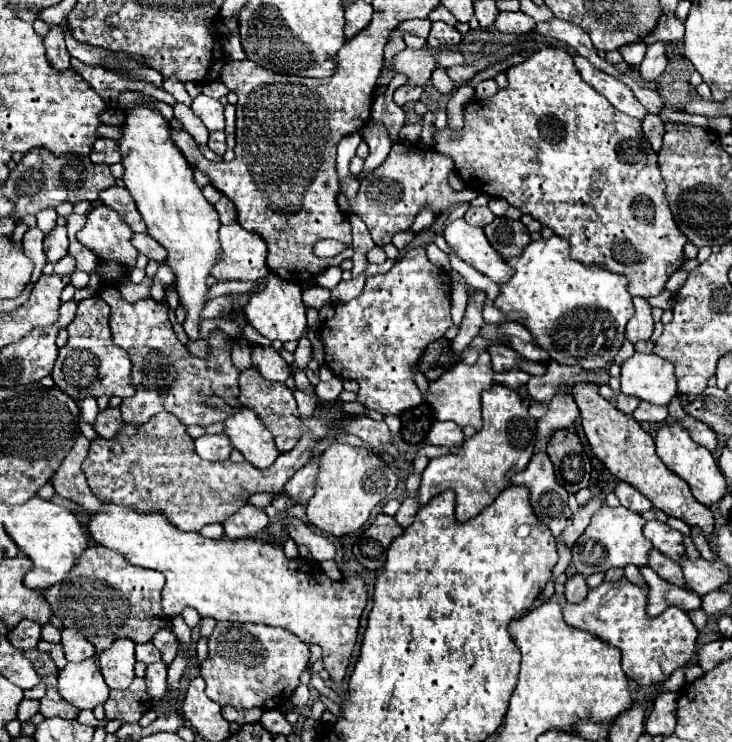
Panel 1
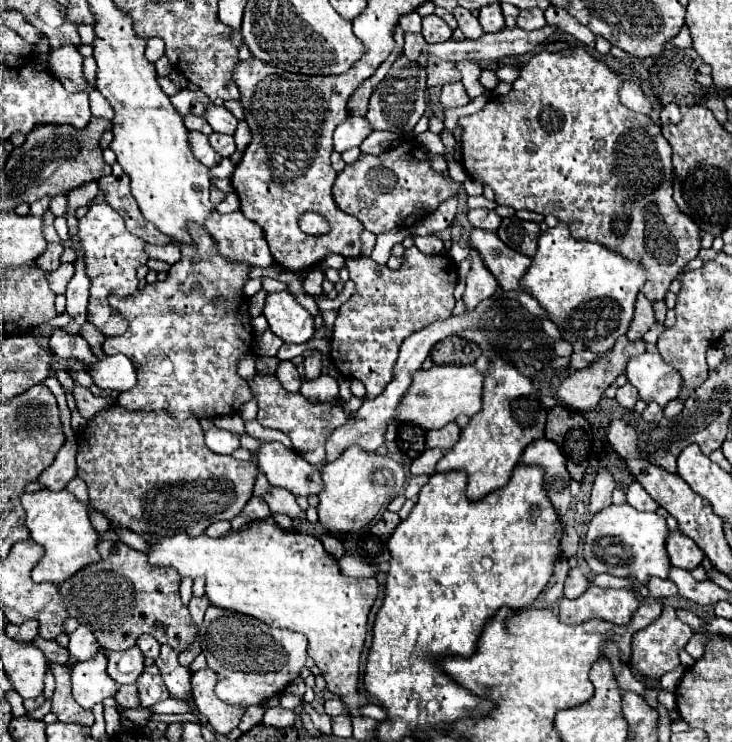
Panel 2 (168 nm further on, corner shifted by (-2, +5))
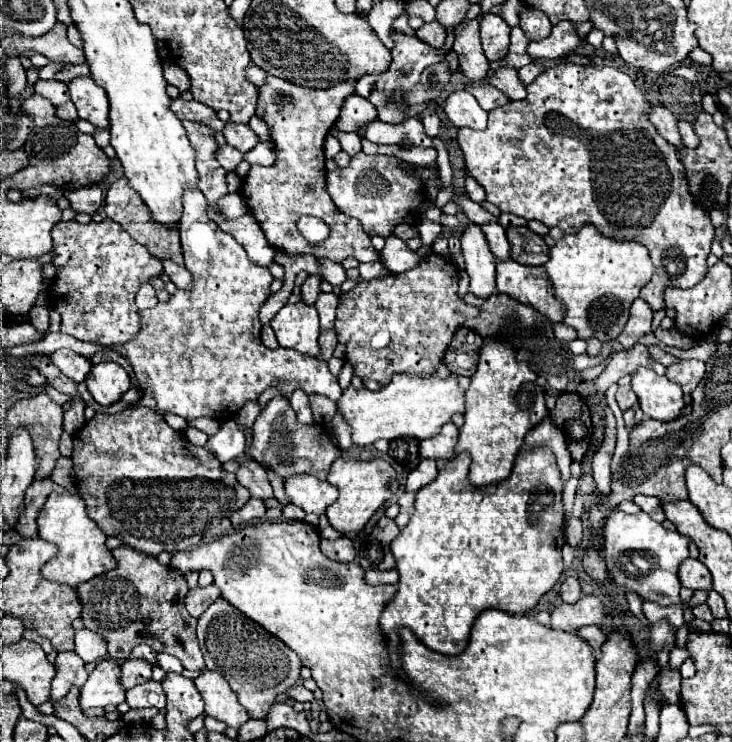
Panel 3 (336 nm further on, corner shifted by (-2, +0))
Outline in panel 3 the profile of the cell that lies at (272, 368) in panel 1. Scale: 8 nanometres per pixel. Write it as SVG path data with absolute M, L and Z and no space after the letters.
M293 392L293 396L289 398L289 404L293 406L297 420L301 424L309 424L309 426L315 424L313 416L311 416L311 408L309 408L309 398L305 396L305 392Z

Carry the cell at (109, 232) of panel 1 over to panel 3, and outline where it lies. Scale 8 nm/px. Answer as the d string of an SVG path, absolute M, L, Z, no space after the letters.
M105 218L103 222L89 222L79 224L75 220L71 222L57 222L55 224L55 252L53 262L57 270L55 280L47 286L47 304L61 314L61 332L85 340L95 342L101 346L111 344L123 344L137 336L141 328L139 308L135 306L135 294L139 288L149 282L151 278L159 278L163 274L163 264L147 252L145 246L135 242L117 222Z

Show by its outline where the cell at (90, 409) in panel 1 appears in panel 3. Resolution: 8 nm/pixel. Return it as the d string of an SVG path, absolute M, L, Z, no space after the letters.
M61 348L61 350L55 350L49 354L51 362L57 364L57 368L67 376L71 378L73 382L83 382L85 376L89 374L91 370L91 362L79 354L75 354L73 350L67 350L67 348Z

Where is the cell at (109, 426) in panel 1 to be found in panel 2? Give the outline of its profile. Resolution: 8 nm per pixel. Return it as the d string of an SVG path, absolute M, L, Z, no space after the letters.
M75 383L75 389L73 389L73 397L75 397L75 401L77 401L79 413L81 413L87 421L95 419L101 411L105 411L107 407L111 407L111 405L115 403L113 397L95 397L89 389L83 389L83 387L79 387L77 383Z

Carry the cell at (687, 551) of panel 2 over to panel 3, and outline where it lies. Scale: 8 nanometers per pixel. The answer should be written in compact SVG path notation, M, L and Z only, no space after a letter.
M693 558L683 560L679 568L679 580L681 580L681 586L691 590L707 590L707 592L713 590L711 572L701 560L693 560Z

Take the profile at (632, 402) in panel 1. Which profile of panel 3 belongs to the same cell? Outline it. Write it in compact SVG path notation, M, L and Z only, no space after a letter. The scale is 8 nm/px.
M619 386L617 394L615 394L615 400L617 400L621 410L629 410L637 404L637 394L631 390L631 386Z

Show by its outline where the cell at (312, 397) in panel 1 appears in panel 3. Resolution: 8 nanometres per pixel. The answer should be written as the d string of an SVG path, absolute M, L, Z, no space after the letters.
M323 330L319 334L319 344L321 344L321 352L317 358L321 360L329 360L333 356L333 350L337 346L337 332L335 330Z

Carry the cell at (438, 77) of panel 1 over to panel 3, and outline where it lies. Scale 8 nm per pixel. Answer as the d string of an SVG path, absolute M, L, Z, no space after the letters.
M453 92L445 102L445 114L457 128L487 128L487 112L477 104L469 92Z

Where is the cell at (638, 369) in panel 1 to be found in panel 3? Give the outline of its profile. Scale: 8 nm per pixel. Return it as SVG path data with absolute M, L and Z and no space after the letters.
M639 368L631 380L633 392L639 396L639 404L645 416L661 422L679 418L685 408L683 390L667 376L655 374L651 368Z

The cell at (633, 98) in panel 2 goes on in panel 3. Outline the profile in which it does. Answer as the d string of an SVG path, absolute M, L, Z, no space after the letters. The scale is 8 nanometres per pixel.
M653 106L649 112L649 120L653 120L659 134L675 148L683 148L683 140L677 128L677 118L663 106Z

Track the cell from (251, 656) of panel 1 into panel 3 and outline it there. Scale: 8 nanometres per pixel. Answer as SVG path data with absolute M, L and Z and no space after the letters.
M217 598L199 616L197 638L207 668L225 676L241 706L249 712L249 718L265 720L273 700L299 680L299 656L223 598Z

